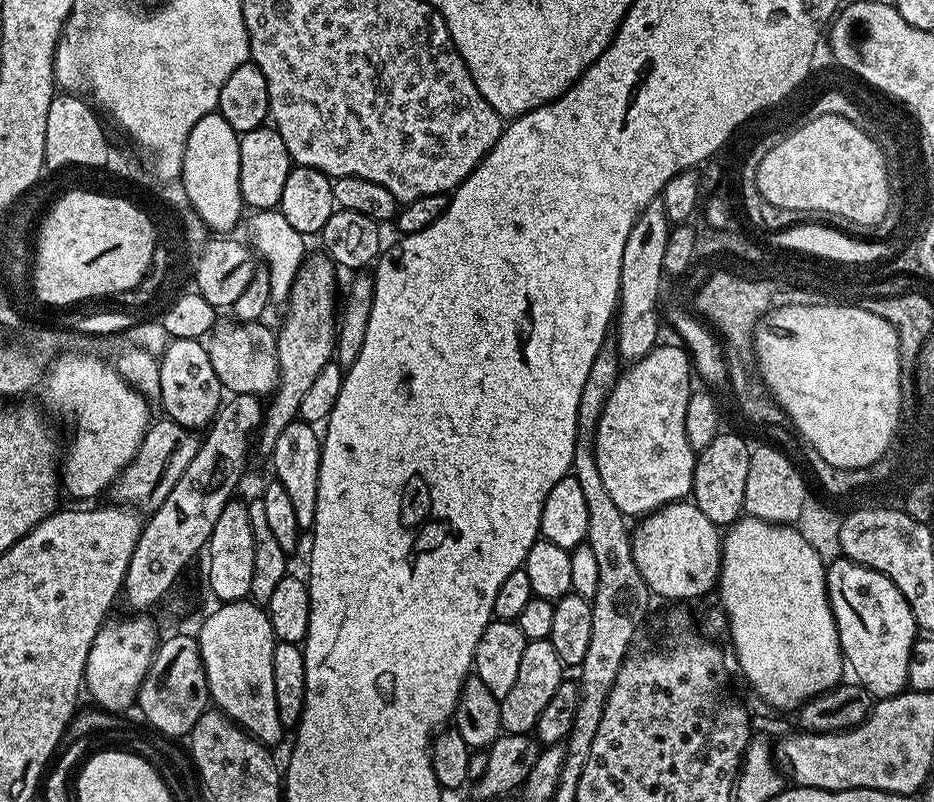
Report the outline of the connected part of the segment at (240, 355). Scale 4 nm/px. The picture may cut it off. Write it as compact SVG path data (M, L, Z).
M231 322L232 324L217 323L206 340L206 347L210 363L221 380L223 387L229 393L241 396L267 397L276 391L280 383L280 363L278 362L278 346L276 345L276 332L268 329L264 322Z

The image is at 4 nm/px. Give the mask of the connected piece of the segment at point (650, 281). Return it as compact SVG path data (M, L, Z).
M659 198L652 200L638 214L634 226L630 226L630 238L626 238L626 250L622 250L622 274L620 275L620 302L614 317L614 339L621 361L635 362L646 358L657 347L662 326L662 306L660 310L660 287L666 281L662 257L666 254L666 242L670 238L673 225L666 218L666 210Z

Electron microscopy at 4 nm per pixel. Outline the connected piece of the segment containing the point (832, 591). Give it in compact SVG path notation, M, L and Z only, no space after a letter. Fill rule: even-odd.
M839 558L826 568L826 583L828 586L828 602L832 606L834 622L840 639L840 649L844 651L845 661L850 665L850 672L858 683L876 700L885 700L896 696L908 688L910 674L910 654L914 642L918 639L916 619L910 610L910 602L902 598L902 590L873 568L856 564L847 558Z

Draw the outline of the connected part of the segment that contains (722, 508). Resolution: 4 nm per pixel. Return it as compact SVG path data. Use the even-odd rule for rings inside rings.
M721 431L720 435L696 457L691 499L718 526L731 526L741 519L746 498L746 473L750 470L752 448L736 432Z

